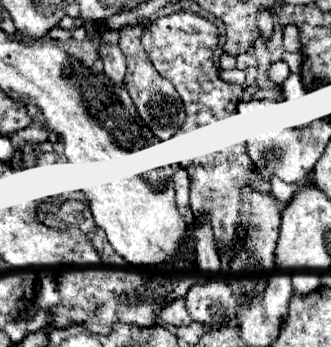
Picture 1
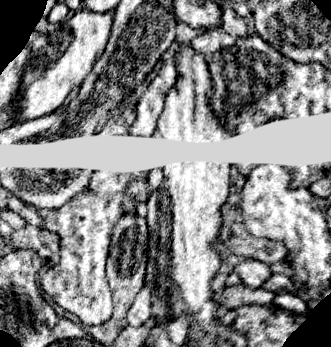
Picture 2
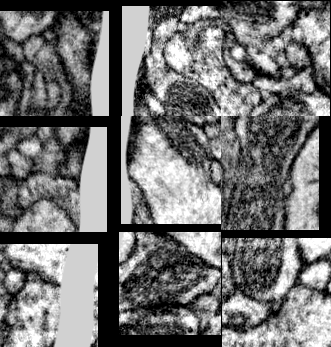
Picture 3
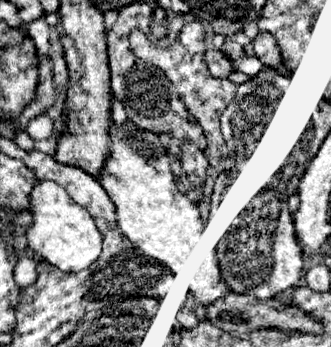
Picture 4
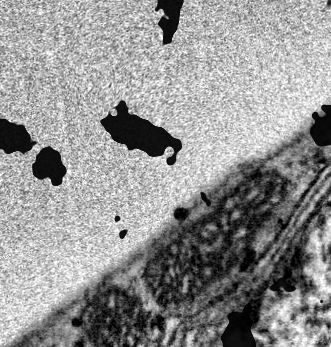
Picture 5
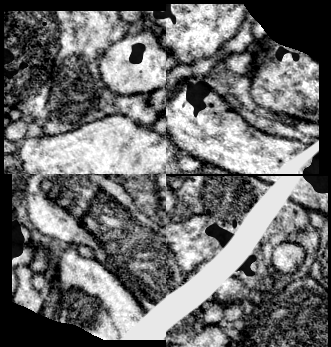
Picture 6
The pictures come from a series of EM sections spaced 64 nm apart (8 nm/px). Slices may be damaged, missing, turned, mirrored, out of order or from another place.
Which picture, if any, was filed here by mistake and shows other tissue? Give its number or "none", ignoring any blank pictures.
5

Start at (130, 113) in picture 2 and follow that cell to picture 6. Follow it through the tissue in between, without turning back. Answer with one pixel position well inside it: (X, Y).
(200, 238)

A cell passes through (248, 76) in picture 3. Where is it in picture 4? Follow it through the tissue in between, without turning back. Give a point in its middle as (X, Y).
(220, 67)

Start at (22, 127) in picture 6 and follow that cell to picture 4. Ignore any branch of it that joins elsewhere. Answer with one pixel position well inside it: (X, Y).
(186, 319)

